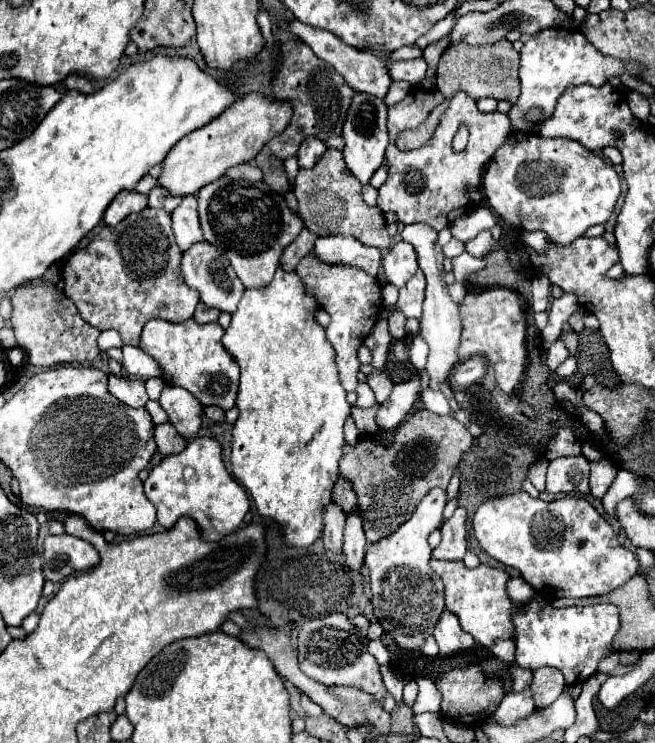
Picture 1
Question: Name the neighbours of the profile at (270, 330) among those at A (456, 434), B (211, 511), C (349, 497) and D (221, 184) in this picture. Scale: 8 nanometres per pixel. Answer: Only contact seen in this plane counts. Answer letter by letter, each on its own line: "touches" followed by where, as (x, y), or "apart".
A: touches (340, 459)
B: touches (244, 488)
C: touches (332, 487)
D: touches (264, 285)

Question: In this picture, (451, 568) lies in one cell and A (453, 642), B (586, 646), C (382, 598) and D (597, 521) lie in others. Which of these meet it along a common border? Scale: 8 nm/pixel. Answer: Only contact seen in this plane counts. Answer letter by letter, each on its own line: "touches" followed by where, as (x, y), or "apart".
A: touches (461, 626)
B: touches (519, 612)
C: touches (440, 580)
D: touches (541, 596)

